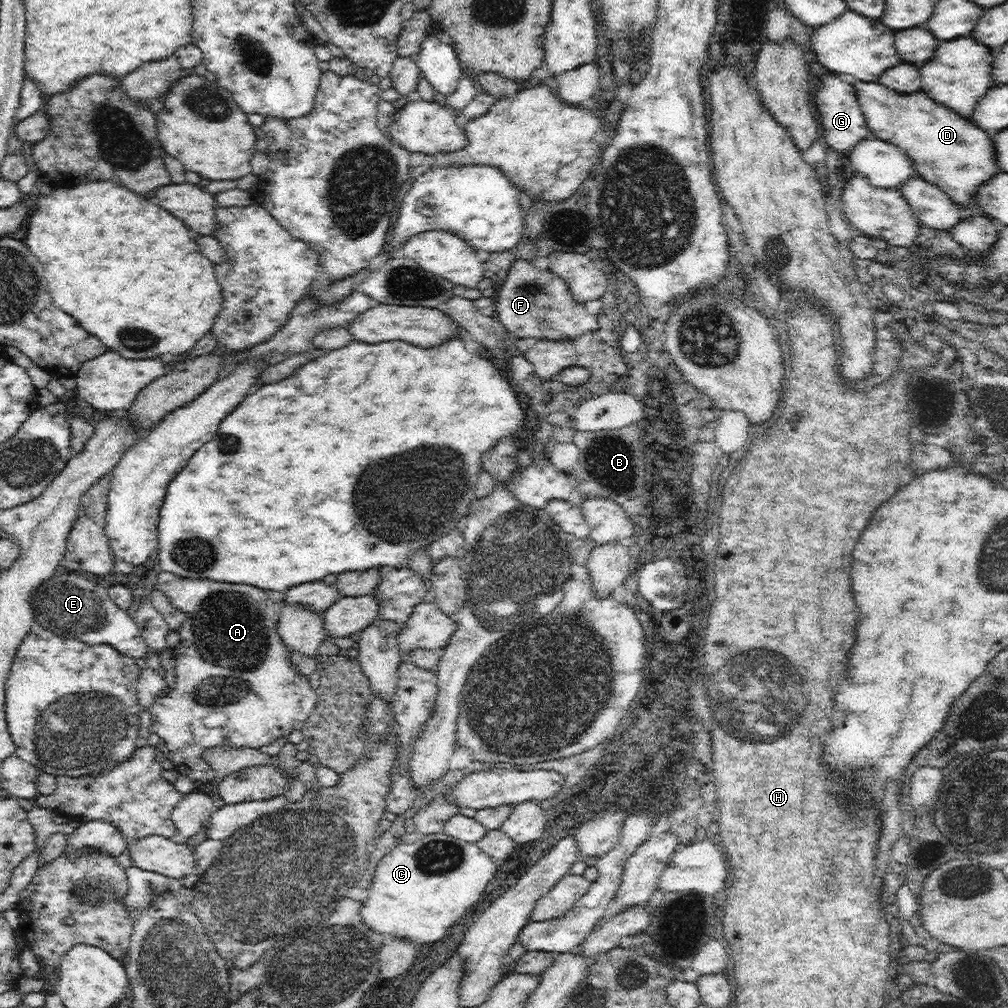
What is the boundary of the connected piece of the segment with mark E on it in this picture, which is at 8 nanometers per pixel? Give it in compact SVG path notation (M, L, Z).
M72 571L54 574L36 588L30 603L34 609L34 620L58 636L78 639L90 645L106 643L134 660L147 656L149 647L135 620L126 613L126 609L114 603L106 587L88 579L87 574Z

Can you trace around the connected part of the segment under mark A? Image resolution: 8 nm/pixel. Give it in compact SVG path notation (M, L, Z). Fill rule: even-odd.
M161 571L157 576L157 584L155 588L165 592L170 602L181 610L185 615L185 621L181 623L177 632L180 635L180 642L173 650L173 658L176 661L176 675L172 682L171 692L166 695L159 695L155 702L150 705L150 713L152 714L152 726L149 730L152 733L152 739L158 741L160 748L174 763L175 769L179 774L188 776L192 783L200 786L204 783L208 784L215 778L214 769L210 768L206 764L206 759L203 757L203 753L210 749L226 743L228 747L239 748L255 748L259 749L266 744L274 742L277 738L287 738L293 730L299 730L303 728L306 720L312 715L315 710L317 695L309 684L308 678L304 677L296 664L291 660L291 651L284 645L278 632L278 621L281 615L282 603L274 602L268 596L264 590L256 588L256 586L248 586L248 584L230 584L230 582L212 582L208 578L198 578L198 580L192 580L192 578L182 578L176 576L172 572Z

